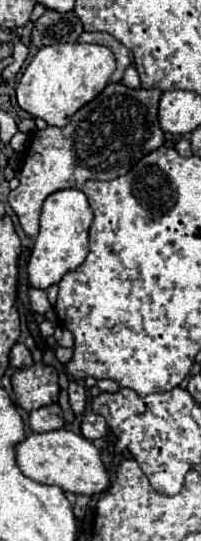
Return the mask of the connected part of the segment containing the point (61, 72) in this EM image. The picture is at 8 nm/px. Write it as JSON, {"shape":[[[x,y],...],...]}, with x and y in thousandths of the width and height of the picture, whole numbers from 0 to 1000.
{"shape":[[[284,79],[204,87],[85,153],[85,190],[164,220],[214,220],[234,231],[313,235],[413,194],[532,161],[562,131],[572,102],[512,83]]]}

